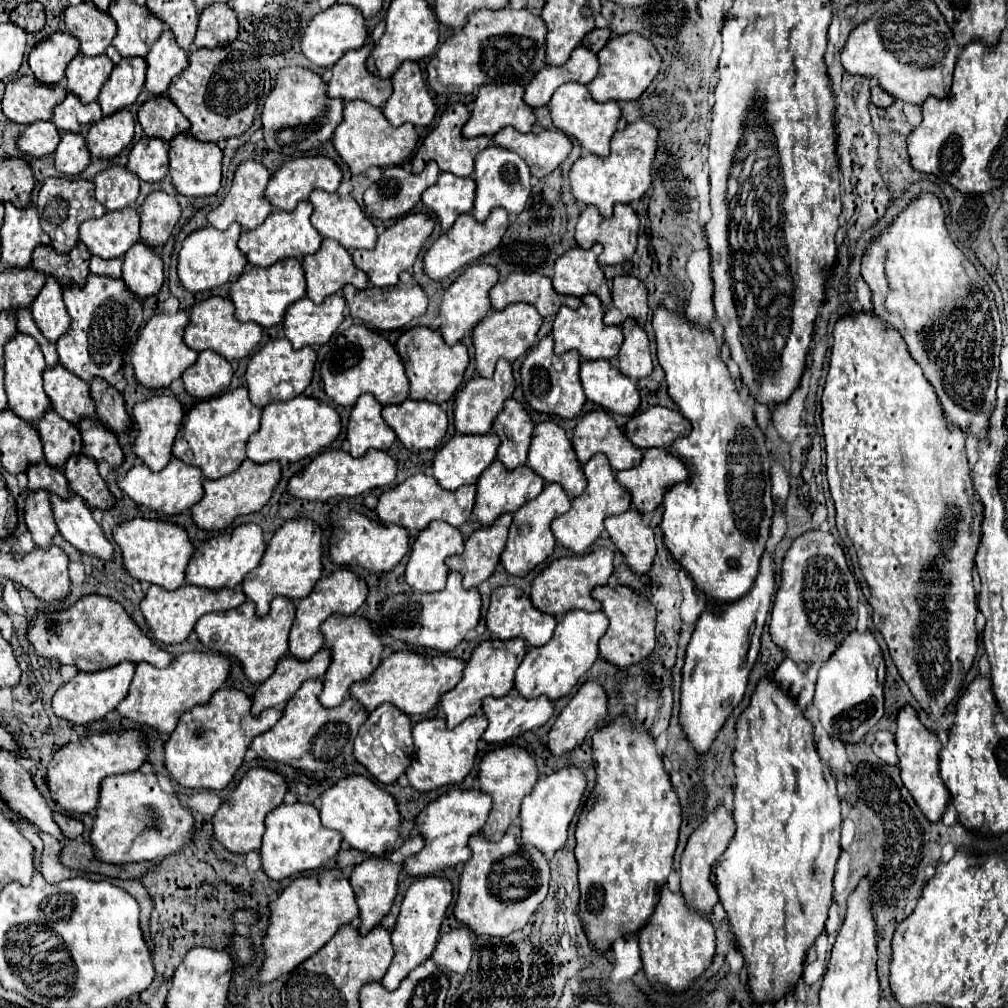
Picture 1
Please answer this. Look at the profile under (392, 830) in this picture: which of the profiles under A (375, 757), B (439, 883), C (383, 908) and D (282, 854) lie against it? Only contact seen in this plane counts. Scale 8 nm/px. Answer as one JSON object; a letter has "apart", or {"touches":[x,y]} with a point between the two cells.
{"A":{"touches":[376,781]},"B":"apart","C":{"touches":[384,855]},"D":{"touches":[329,827]}}

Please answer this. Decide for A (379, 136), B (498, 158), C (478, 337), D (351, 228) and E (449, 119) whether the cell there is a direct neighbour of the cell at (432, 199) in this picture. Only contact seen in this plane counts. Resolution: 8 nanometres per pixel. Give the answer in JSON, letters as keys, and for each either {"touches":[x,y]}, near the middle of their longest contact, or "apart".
{"A":"apart","B":{"touches":[475,194]},"C":"apart","D":"apart","E":{"touches":[456,175]}}

